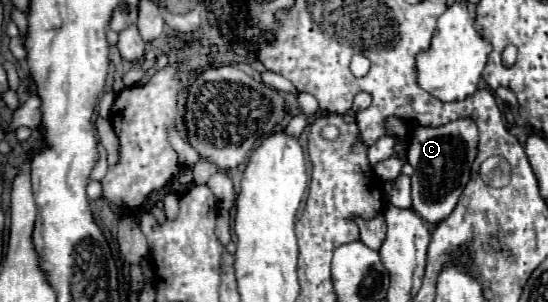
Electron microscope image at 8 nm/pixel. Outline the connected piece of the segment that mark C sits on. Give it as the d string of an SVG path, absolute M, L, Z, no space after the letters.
M457 119L441 127L415 127L411 145L407 151L409 165L413 167L411 189L413 189L413 211L423 217L423 221L437 225L451 215L455 209L467 181L471 163L477 157L477 125L473 119Z

